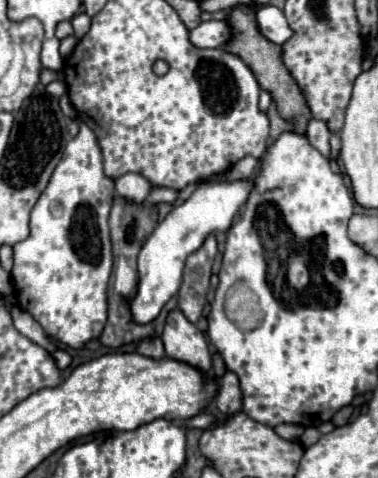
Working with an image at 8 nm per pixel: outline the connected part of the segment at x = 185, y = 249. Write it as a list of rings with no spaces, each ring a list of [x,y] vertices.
[[[250,180],[204,182],[194,190],[194,194],[182,206],[172,208],[170,214],[156,226],[156,230],[144,242],[138,256],[140,282],[138,282],[138,292],[130,302],[132,320],[136,324],[150,324],[160,314],[162,306],[180,288],[186,256],[198,250],[210,232],[218,232],[218,230],[224,232],[232,226],[234,214],[246,204],[252,186],[254,182]]]

